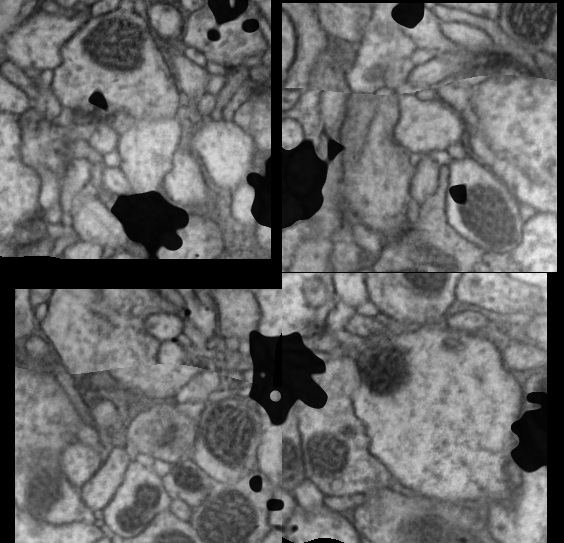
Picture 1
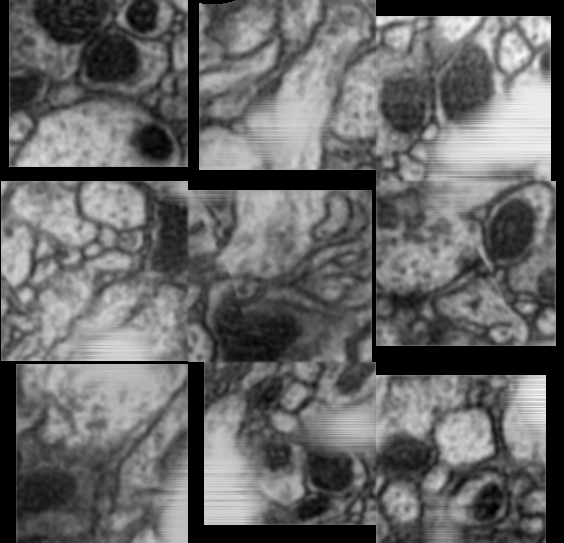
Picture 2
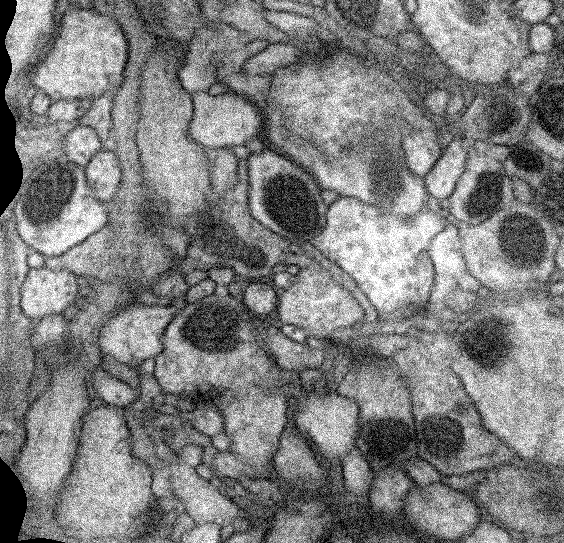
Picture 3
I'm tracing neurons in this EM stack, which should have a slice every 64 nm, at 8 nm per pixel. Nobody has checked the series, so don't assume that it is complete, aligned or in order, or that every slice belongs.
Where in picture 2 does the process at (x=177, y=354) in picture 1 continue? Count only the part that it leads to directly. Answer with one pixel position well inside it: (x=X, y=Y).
(x=299, y=393)

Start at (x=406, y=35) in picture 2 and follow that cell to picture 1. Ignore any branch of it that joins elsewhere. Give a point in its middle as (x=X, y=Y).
(x=425, y=180)

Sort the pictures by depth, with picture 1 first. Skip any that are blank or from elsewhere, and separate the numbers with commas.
1, 3, 2

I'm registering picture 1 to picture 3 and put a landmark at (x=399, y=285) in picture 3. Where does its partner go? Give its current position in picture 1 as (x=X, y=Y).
(x=297, y=303)

